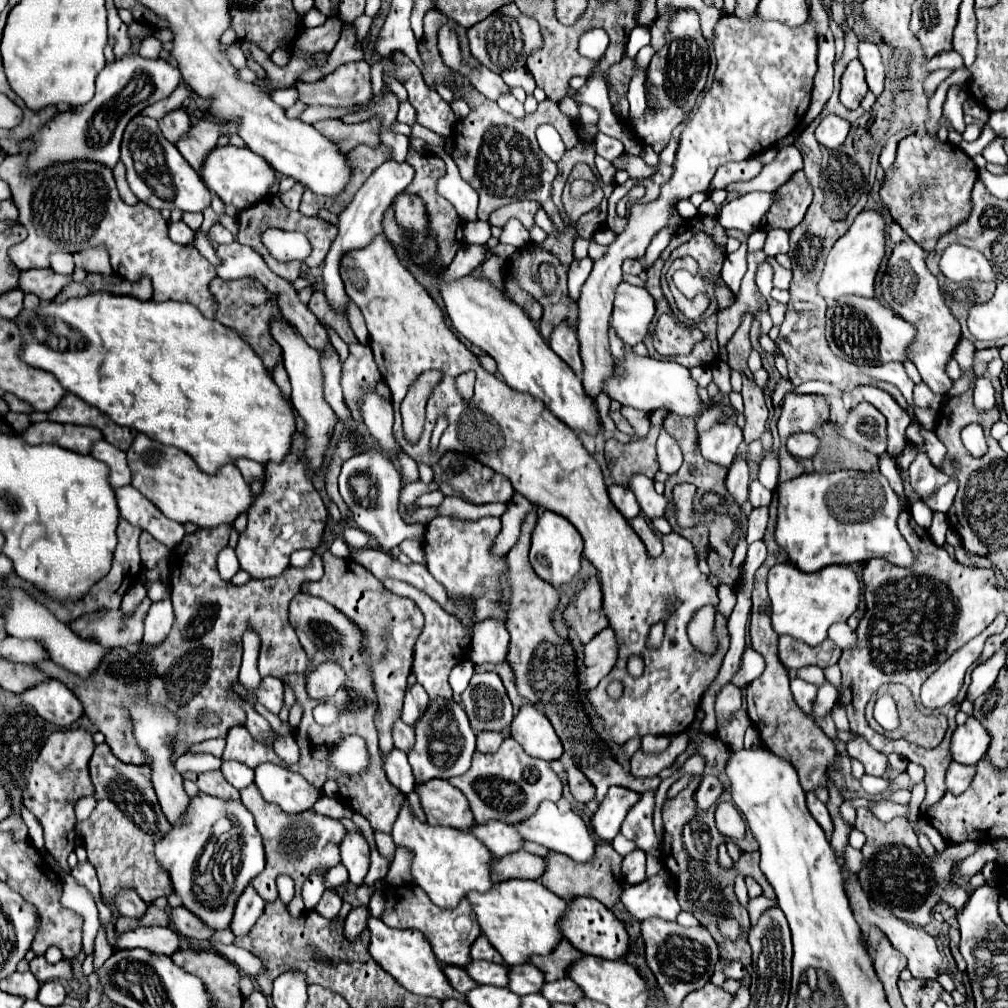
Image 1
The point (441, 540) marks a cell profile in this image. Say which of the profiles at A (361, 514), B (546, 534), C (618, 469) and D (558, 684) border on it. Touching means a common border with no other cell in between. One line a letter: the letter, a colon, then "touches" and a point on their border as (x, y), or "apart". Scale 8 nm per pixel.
A: touches (424, 532)
B: apart
C: apart
D: touches (506, 583)

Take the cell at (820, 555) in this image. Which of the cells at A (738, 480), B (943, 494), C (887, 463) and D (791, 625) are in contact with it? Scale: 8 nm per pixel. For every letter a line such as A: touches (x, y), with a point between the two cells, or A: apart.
A: apart
B: apart
C: touches (890, 484)
D: touches (817, 569)

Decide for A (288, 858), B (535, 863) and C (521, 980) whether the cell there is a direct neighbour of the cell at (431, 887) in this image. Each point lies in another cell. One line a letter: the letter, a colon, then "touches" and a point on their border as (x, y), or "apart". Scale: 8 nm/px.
A: apart
B: touches (491, 871)
C: apart

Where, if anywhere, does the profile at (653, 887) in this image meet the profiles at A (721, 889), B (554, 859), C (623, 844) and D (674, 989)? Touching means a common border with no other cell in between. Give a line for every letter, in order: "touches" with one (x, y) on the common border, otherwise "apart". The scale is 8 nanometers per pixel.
A: touches (677, 897)
B: touches (621, 892)
C: apart
D: touches (657, 918)

